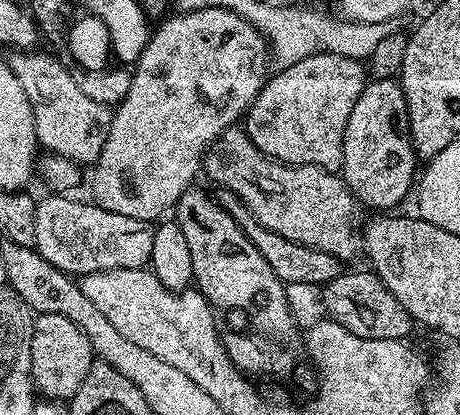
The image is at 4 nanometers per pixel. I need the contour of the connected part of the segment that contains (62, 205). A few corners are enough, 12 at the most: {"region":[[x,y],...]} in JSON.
{"region":[[52,192],[35,250],[69,276],[139,270],[153,227]]}

